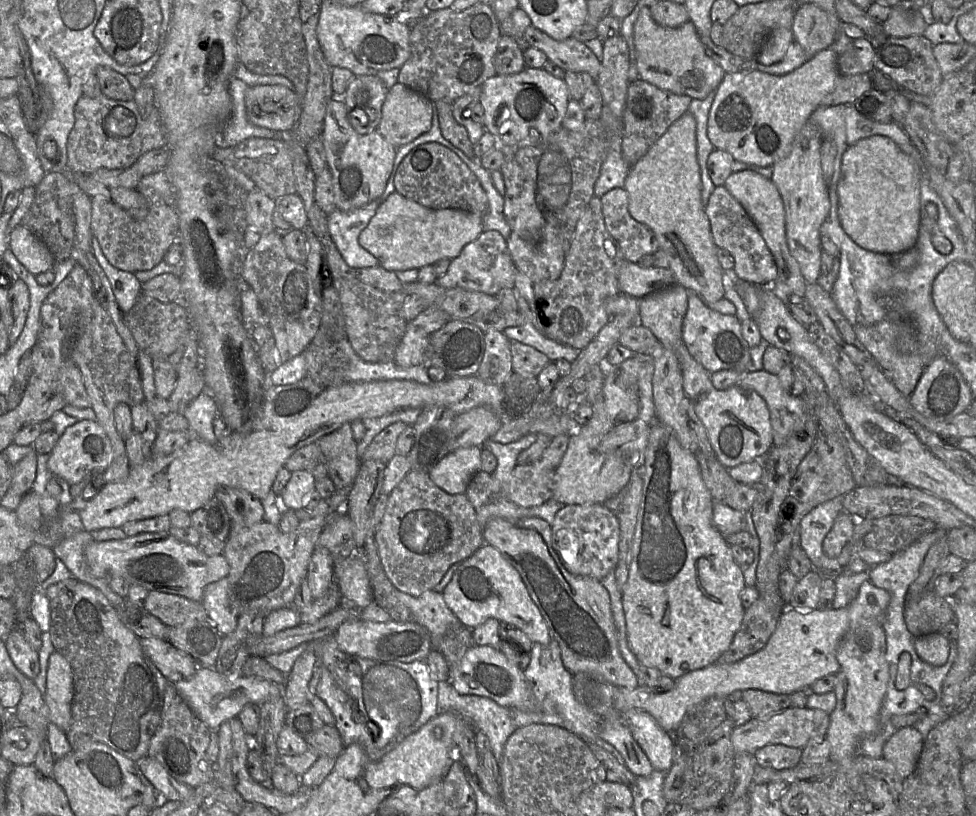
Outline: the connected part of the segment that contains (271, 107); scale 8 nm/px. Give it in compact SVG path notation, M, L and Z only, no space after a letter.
M255 85L245 92L245 106L254 125L292 131L300 115L301 100L294 90L283 85Z

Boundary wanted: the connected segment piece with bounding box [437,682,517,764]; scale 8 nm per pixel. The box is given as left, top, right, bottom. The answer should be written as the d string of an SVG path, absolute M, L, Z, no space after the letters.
M438 682L437 714L453 712L468 720L475 729L479 729L489 738L490 748L499 764L509 737L516 731L516 724L507 707L500 706L488 697L460 694L451 682Z

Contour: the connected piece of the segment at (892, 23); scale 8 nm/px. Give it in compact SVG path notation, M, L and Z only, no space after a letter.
M899 5L892 8L888 20L883 23L883 31L888 38L922 36L927 25L920 10L910 5Z

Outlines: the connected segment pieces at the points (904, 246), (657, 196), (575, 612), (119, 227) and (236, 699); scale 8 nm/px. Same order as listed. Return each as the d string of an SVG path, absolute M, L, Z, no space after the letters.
M873 136L848 147L837 185L838 216L844 231L862 249L899 255L917 242L920 228L921 169L892 140Z
M687 111L632 166L623 188L629 196L628 211L631 217L651 229L658 248L667 255L669 268L674 273L677 284L699 296L705 303L712 303L724 297L723 269L717 257L717 246L713 241L710 222L701 199L702 183L697 161L696 126L695 117Z
M497 500L477 509L480 526L485 524L485 542L499 550L521 575L552 638L560 646L564 667L571 674L585 672L615 687L636 688L637 676L619 650L607 589L596 578L567 570L553 547L550 524L539 517L527 517L523 509L510 500Z
M102 196L91 198L92 235L97 239L104 255L115 268L131 273L150 270L164 260L169 247L179 238L179 221L174 206L166 204L159 197L149 197L147 200L149 203L148 215L143 220L136 220L110 199Z
M198 666L196 673L192 677L174 684L178 694L189 705L194 714L211 731L216 732L223 722L237 717L246 705L260 706L279 692L278 686L267 680L249 677L244 674L236 678L229 678L219 673L216 669L203 666Z

